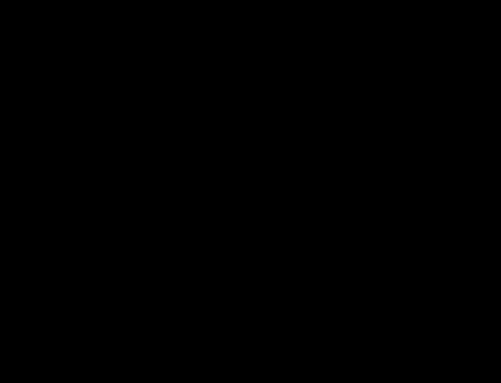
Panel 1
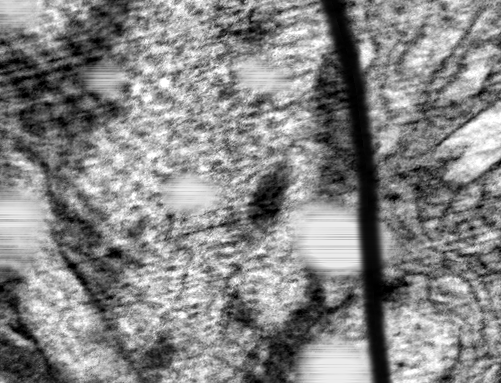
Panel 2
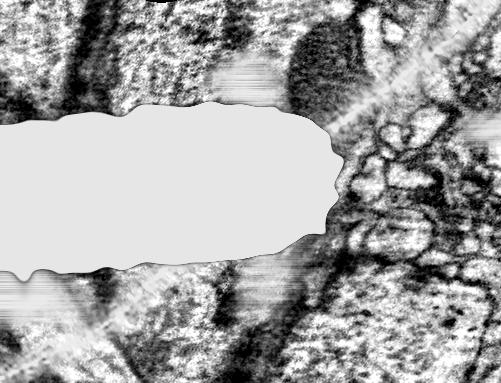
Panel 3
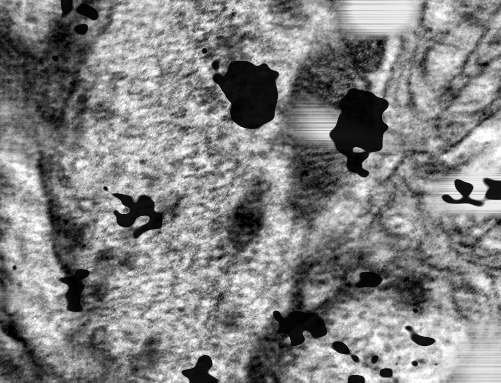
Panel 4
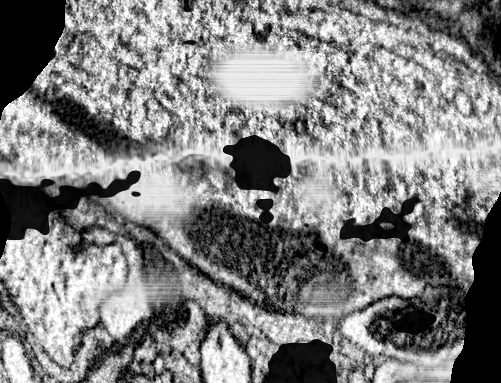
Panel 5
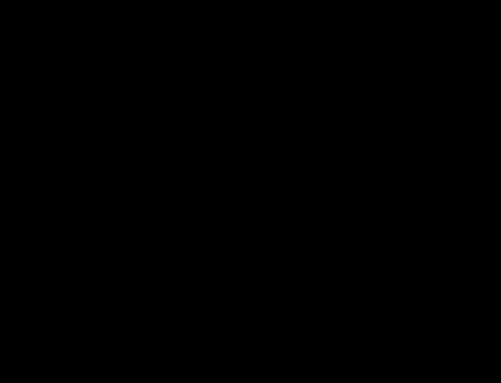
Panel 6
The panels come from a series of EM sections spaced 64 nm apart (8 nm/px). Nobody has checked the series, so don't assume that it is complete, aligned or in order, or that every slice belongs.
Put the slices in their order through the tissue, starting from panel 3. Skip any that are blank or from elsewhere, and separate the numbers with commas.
3, 2, 4, 5

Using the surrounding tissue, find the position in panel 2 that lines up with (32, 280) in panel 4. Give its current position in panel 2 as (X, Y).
(40, 279)

